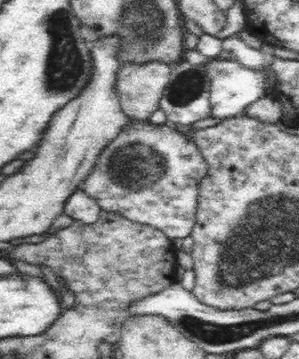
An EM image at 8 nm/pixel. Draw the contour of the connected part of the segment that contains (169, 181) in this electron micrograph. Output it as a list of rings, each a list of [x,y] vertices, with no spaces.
[[[138,121],[133,126],[125,128],[119,138],[113,141],[97,160],[95,170],[82,183],[81,188],[98,201],[103,210],[118,212],[133,221],[155,227],[170,239],[183,239],[189,236],[196,225],[197,181],[206,171],[205,161],[194,142],[188,142],[183,133],[173,129],[173,126],[145,124]]]

